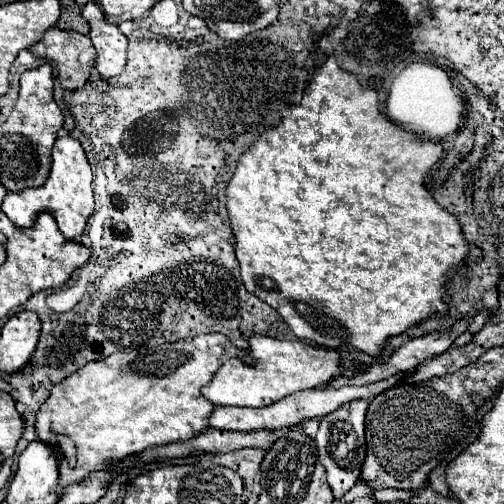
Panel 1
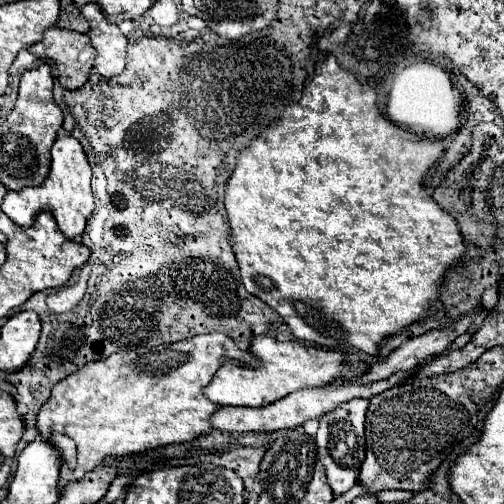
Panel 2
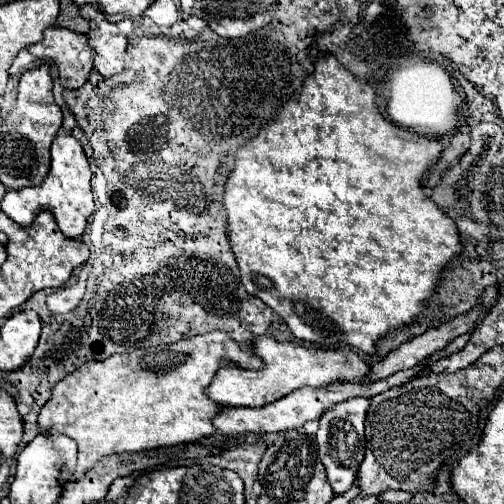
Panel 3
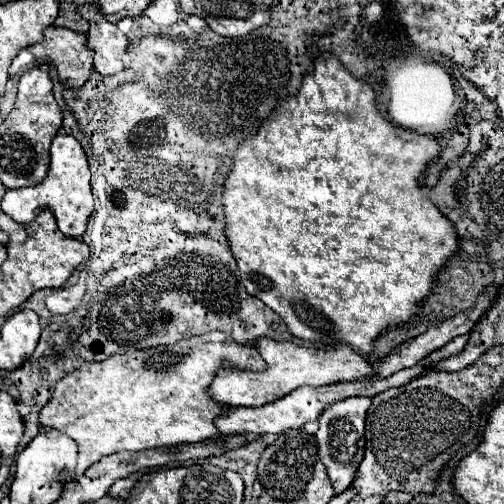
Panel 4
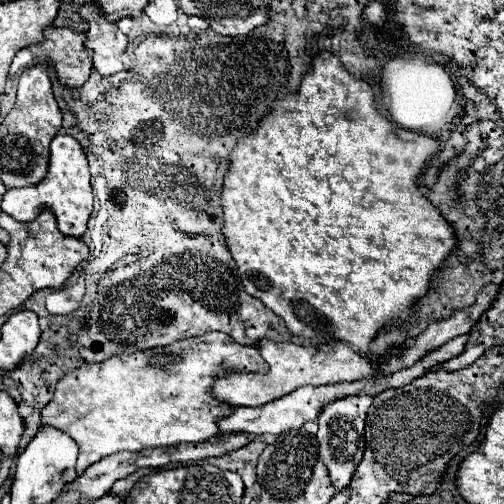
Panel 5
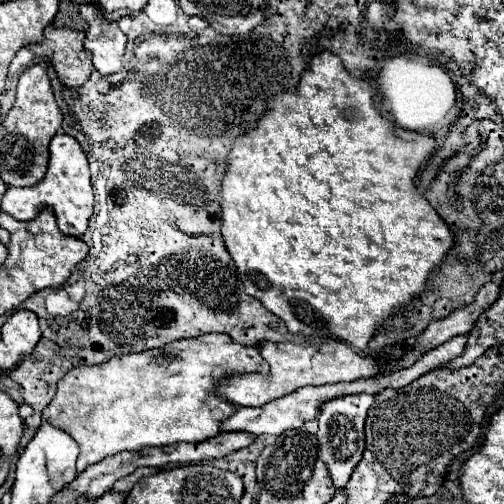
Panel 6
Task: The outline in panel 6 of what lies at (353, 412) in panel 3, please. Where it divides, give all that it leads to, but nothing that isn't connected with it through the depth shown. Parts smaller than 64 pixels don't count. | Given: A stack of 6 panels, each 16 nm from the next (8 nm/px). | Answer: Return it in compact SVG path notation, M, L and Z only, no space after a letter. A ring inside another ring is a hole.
M348 394L336 400L328 400L320 408L320 414L318 414L320 458L328 466L332 474L332 482L338 490L346 486L348 476L352 474L352 470L360 462L360 456L364 454L364 420L372 404L374 404L374 394Z

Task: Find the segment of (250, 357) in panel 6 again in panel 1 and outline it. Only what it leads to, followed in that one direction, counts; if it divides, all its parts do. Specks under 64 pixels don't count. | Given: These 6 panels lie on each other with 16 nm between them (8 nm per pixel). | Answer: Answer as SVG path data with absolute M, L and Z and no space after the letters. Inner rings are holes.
M202 334L192 340L180 340L174 344L160 344L156 348L136 348L132 352L112 354L104 360L88 362L84 368L76 370L72 378L64 378L60 384L52 388L50 398L42 404L38 416L36 416L36 432L38 438L46 444L54 444L56 434L66 434L68 438L74 438L76 450L78 450L78 462L76 468L70 468L66 460L60 464L60 482L58 482L58 494L62 496L62 490L70 482L80 482L88 472L94 472L96 468L104 468L108 460L118 460L120 456L138 454L146 448L154 448L160 444L172 444L172 442L184 442L194 436L198 436L204 430L210 430L208 418L212 410L216 408L202 396L202 388L212 380L216 370L230 358L240 358L244 362L250 360L246 350L240 350L232 344L230 338L224 334Z

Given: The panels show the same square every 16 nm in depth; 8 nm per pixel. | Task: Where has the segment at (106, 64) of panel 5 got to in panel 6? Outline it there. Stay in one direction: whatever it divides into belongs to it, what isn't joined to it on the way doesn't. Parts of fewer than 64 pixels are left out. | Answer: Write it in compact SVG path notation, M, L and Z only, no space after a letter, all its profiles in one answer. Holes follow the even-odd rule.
M82 4L80 16L88 22L84 48L92 52L96 70L102 76L114 74L122 68L122 56L126 48L126 34L118 28L116 22L108 22L102 16L102 10L94 4Z

